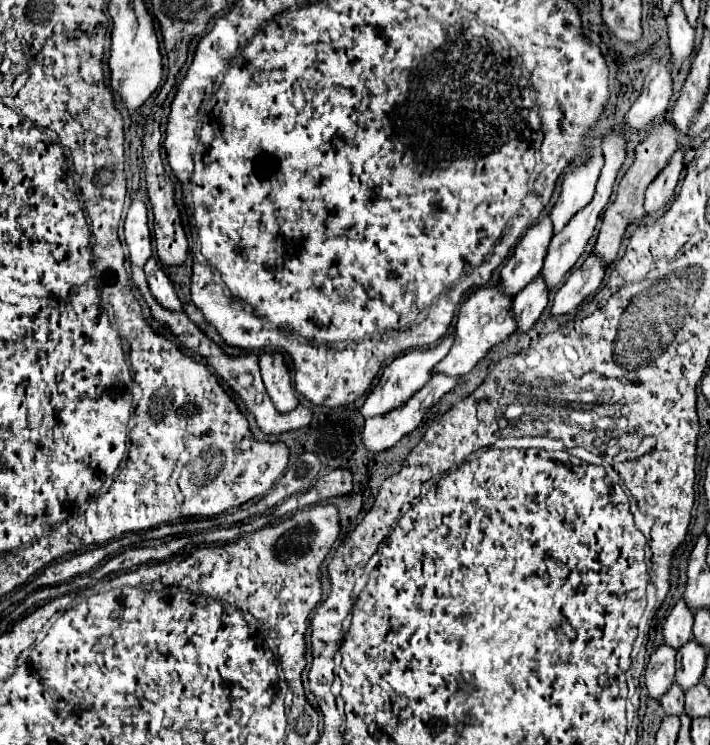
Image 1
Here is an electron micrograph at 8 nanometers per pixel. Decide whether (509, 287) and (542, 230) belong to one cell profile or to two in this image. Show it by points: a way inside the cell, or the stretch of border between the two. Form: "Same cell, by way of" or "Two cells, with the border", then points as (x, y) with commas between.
Same cell, by way of (521, 272)

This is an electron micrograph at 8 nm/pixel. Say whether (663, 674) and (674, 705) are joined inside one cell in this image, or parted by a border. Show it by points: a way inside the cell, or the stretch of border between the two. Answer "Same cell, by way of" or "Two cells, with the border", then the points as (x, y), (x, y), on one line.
Two cells, with the border (660, 699), (662, 696), (664, 696), (664, 694), (667, 691), (669, 691), (670, 686), (675, 681)

